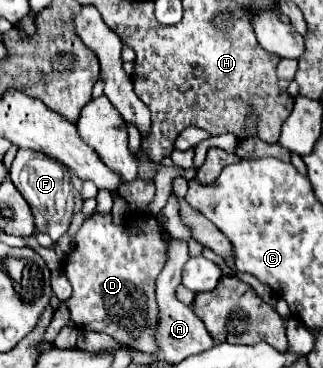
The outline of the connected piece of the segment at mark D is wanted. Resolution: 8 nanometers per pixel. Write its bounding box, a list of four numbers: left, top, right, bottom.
[64,214,168,352]

